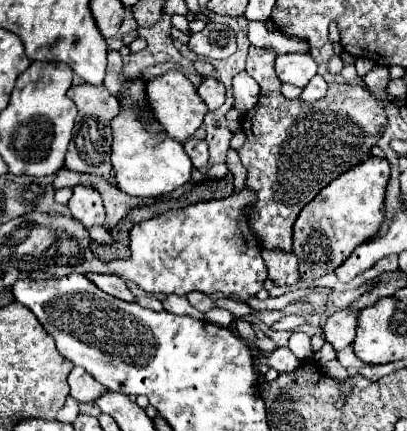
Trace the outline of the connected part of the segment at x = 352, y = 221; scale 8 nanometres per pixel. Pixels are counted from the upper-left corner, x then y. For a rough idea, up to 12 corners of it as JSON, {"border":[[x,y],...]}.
{"border":[[387,159],[323,187],[293,227],[301,281],[335,271],[385,219]]}

